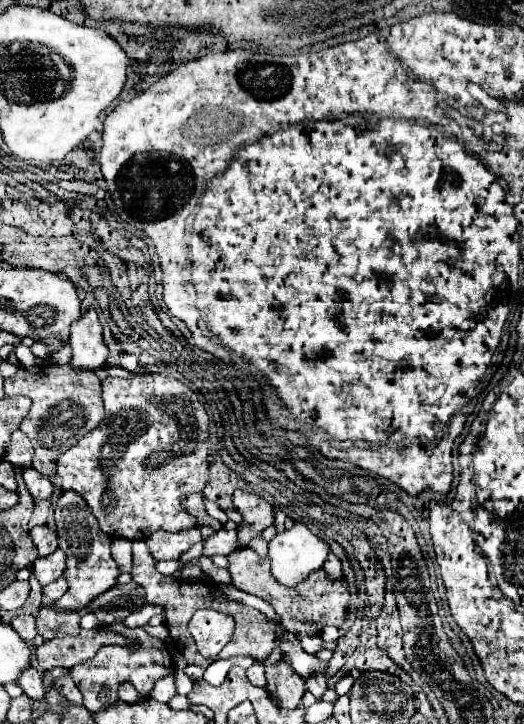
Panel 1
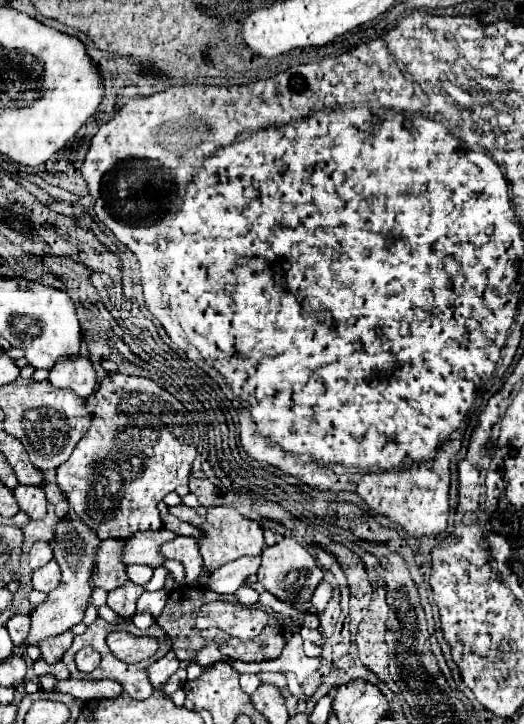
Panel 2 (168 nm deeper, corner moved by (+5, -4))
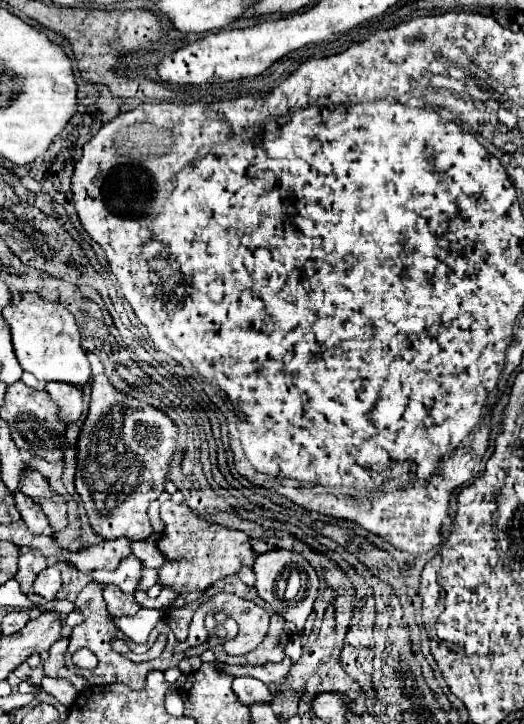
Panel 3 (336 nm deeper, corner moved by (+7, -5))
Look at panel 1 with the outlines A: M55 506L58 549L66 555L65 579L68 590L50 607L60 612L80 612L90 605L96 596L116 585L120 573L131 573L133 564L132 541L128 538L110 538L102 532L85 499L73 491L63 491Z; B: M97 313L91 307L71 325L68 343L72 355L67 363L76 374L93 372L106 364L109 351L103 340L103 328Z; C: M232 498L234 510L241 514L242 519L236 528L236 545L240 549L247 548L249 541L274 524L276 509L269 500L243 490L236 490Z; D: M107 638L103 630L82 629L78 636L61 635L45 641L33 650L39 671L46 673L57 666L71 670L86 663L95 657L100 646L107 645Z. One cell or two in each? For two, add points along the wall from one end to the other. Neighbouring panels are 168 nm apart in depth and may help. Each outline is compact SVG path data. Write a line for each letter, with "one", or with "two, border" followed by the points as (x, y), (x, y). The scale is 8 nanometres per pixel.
A: two, border (112, 539), (110, 543), (110, 556), (120, 572)
B: one
C: one
D: one

